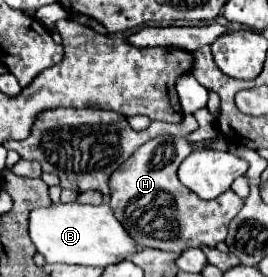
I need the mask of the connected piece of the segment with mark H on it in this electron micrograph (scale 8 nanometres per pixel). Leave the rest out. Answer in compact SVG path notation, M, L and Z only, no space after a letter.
M156 137L144 143L110 177L110 207L138 245L180 253L190 247L216 247L226 239L228 223L242 209L244 199L226 191L218 199L202 201L184 187L176 171L192 151L194 147L186 137Z

